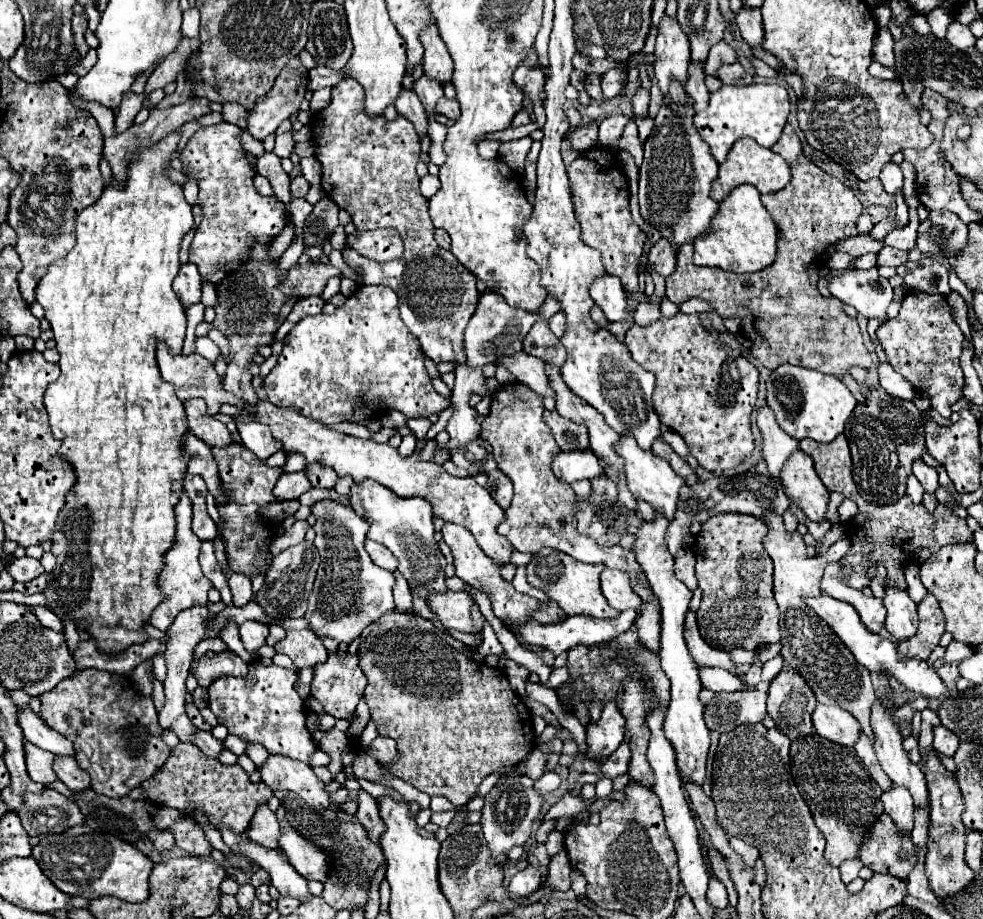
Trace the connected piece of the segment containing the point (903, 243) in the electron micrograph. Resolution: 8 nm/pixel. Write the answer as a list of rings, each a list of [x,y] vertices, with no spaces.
[[[918,215],[909,216],[909,223],[903,229],[893,229],[885,237],[885,245],[899,248],[899,250],[910,250],[915,246],[920,220]]]

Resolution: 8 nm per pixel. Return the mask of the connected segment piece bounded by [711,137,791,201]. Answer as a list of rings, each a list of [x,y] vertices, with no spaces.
[[[739,139],[729,155],[727,155],[727,161],[719,165],[719,175],[713,183],[713,199],[717,201],[723,201],[735,187],[743,185],[743,183],[749,183],[749,185],[755,185],[761,193],[775,193],[779,189],[783,189],[787,183],[791,181],[791,171],[789,171],[789,165],[785,163],[785,159],[781,159],[781,155],[773,153],[771,149],[763,149],[761,145],[757,145],[753,139]]]

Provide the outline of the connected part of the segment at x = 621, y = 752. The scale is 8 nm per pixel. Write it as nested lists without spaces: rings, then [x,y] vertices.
[[[625,739],[625,741],[619,745],[619,749],[609,757],[609,761],[601,765],[601,771],[603,771],[605,777],[613,779],[613,777],[617,777],[617,775],[627,773],[627,769],[629,769],[629,759],[631,759],[631,747],[629,747],[629,745],[631,745],[629,739]]]

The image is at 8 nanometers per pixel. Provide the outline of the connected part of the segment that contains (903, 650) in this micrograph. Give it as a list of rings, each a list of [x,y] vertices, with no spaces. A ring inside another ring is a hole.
[[[927,593],[919,603],[917,635],[913,635],[913,639],[897,641],[897,649],[903,657],[917,657],[927,661],[931,651],[939,645],[939,639],[943,633],[945,633],[945,621],[943,621],[943,613],[939,609],[937,597]]]

